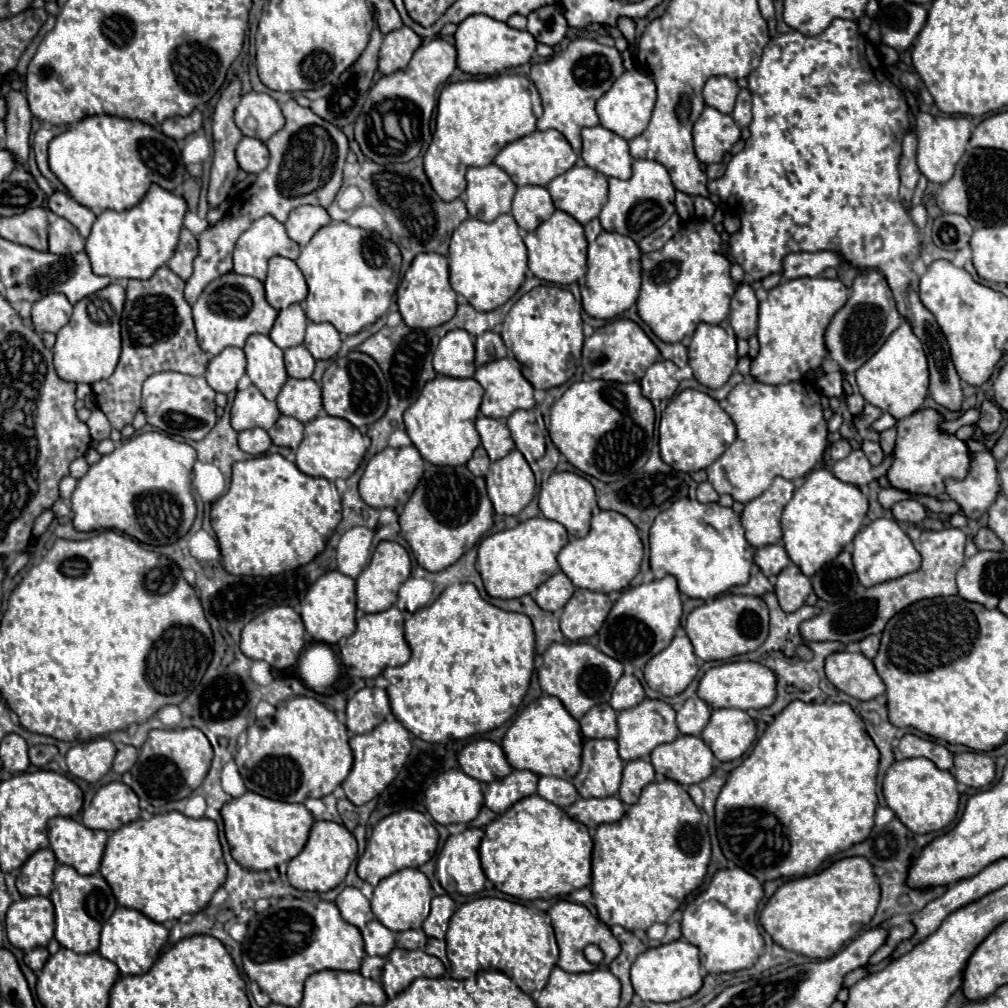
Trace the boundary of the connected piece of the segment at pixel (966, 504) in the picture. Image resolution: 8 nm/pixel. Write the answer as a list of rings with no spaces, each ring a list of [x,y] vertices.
[[[970,443],[972,471],[964,481],[946,481],[946,493],[954,499],[968,519],[980,519],[1000,493],[996,461],[980,443]]]

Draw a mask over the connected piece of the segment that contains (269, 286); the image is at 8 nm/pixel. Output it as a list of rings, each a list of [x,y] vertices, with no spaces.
[[[272,257],[268,263],[268,277],[264,281],[266,301],[282,311],[292,303],[302,303],[308,295],[308,285],[292,259]]]

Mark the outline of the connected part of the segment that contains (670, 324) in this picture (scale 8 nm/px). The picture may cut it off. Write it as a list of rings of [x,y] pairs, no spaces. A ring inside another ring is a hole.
[[[692,219],[692,221],[686,221],[686,223],[680,227],[680,231],[678,231],[662,249],[658,249],[658,251],[654,251],[654,253],[642,255],[642,289],[640,289],[640,297],[638,297],[638,315],[640,315],[640,319],[652,329],[652,333],[654,333],[658,339],[662,339],[664,343],[680,343],[684,337],[690,337],[690,335],[694,333],[694,329],[698,327],[698,323],[714,323],[714,325],[722,323],[722,321],[728,317],[730,299],[732,299],[734,291],[736,291],[736,283],[734,283],[734,279],[730,277],[730,261],[728,261],[728,259],[724,257],[724,253],[722,253],[722,239],[720,239],[720,235],[716,233],[716,229],[714,229],[714,225],[712,225],[710,221],[706,221],[706,219]]]

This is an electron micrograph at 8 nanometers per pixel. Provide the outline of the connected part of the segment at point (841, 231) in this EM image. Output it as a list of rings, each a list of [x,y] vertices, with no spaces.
[[[834,19],[830,23],[830,27],[826,31],[822,31],[820,35],[814,37],[806,37],[798,31],[790,31],[784,35],[778,35],[776,39],[772,39],[762,53],[762,61],[760,67],[756,71],[752,71],[748,75],[748,91],[752,93],[752,123],[750,123],[750,139],[746,141],[744,149],[736,155],[732,155],[726,173],[722,179],[716,181],[708,181],[708,189],[710,193],[718,195],[720,199],[724,199],[728,203],[728,207],[732,209],[732,213],[738,213],[740,217],[740,231],[730,235],[730,249],[732,249],[732,257],[742,265],[744,269],[744,281],[746,283],[754,283],[764,279],[766,275],[772,273],[780,273],[782,271],[782,257],[786,253],[796,253],[796,251],[832,251],[838,253],[850,267],[858,267],[858,269],[876,269],[878,273],[884,275],[884,279],[888,281],[888,287],[892,289],[894,301],[898,305],[898,313],[902,315],[902,319],[912,327],[914,335],[922,341],[926,357],[928,357],[928,365],[930,365],[930,393],[934,397],[934,401],[938,405],[944,405],[948,409],[960,409],[962,403],[962,389],[960,389],[960,377],[950,361],[950,351],[948,351],[948,343],[946,337],[942,335],[934,315],[924,307],[924,303],[918,297],[918,275],[914,271],[914,263],[920,257],[920,249],[922,249],[922,235],[918,231],[918,227],[914,225],[910,213],[904,209],[900,197],[898,197],[898,185],[900,185],[900,177],[898,177],[898,161],[900,161],[900,153],[902,153],[902,135],[908,129],[908,107],[904,101],[904,95],[888,81],[884,65],[880,61],[880,57],[876,55],[878,49],[864,37],[858,33],[858,25],[854,21],[846,21],[846,19]]]

